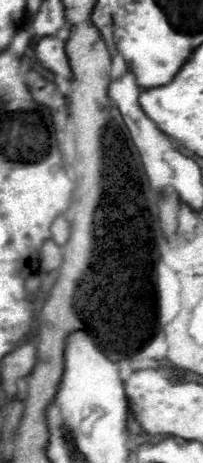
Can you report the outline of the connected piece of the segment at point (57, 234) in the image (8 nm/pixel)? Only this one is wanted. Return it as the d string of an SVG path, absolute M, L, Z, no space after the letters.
M56 217L50 231L52 231L52 241L56 245L64 245L68 241L68 235L70 235L70 225L64 217Z

